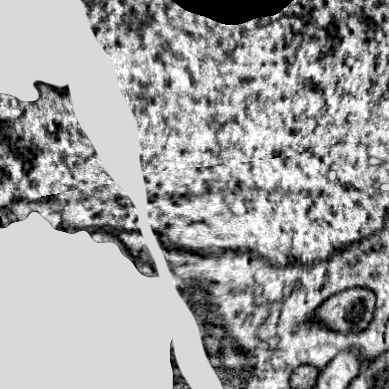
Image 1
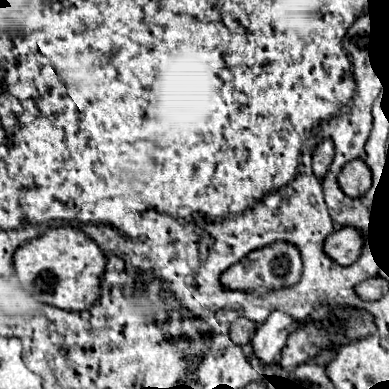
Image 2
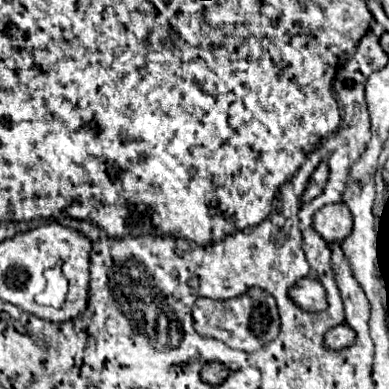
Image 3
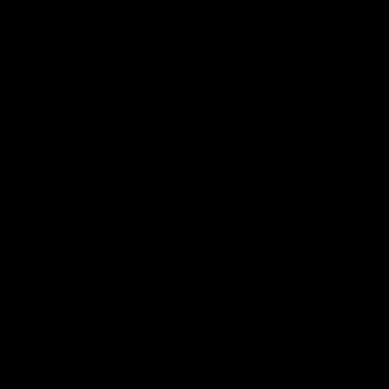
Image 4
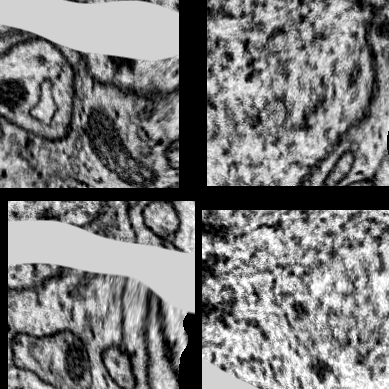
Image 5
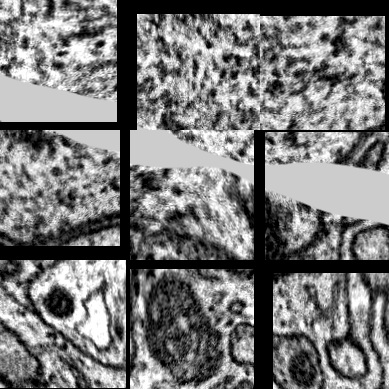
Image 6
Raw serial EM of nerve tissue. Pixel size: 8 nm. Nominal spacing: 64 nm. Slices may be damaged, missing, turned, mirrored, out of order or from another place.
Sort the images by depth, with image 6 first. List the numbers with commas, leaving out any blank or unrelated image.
6, 3, 5, 2, 1

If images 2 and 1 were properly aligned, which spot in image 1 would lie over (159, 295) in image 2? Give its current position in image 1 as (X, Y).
(209, 314)

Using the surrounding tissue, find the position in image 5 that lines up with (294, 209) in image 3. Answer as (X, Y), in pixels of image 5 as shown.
(119, 207)

